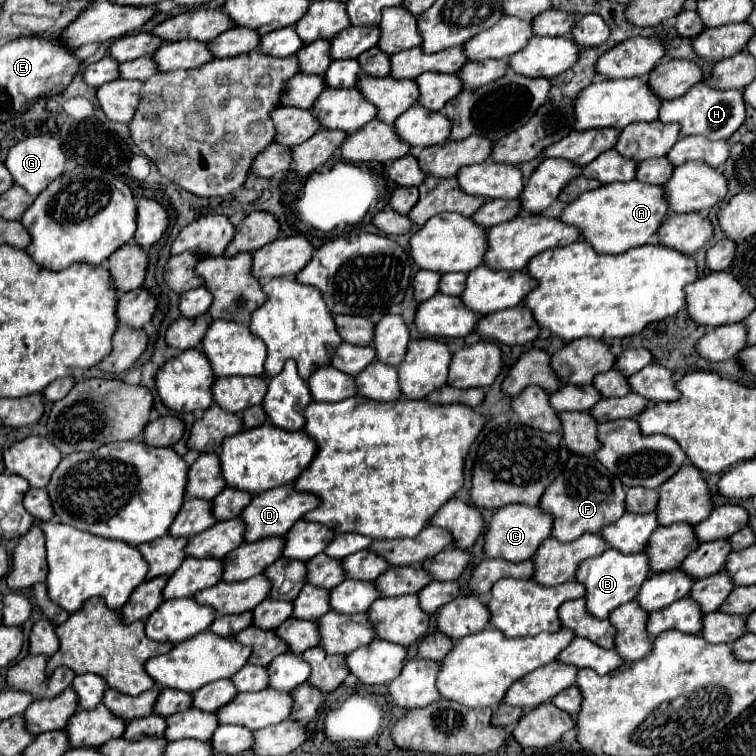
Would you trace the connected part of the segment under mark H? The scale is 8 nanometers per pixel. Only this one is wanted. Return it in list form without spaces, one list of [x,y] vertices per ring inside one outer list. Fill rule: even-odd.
[[[705,82],[695,84],[687,94],[665,100],[659,114],[661,122],[677,122],[681,124],[683,136],[703,134],[709,140],[723,140],[729,138],[745,120],[745,100],[741,90],[717,90],[707,86]]]

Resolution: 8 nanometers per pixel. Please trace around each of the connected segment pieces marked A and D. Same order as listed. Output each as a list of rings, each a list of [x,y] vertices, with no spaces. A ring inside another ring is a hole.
[[[639,180],[613,182],[597,190],[581,194],[575,202],[563,208],[561,220],[573,224],[581,230],[583,240],[587,240],[599,254],[623,254],[629,248],[637,248],[653,240],[659,226],[669,214],[669,204],[663,186],[643,184]]]
[[[293,484],[279,486],[277,490],[269,490],[269,494],[253,496],[251,504],[241,512],[241,518],[247,524],[245,540],[247,542],[255,542],[255,540],[261,540],[261,538],[267,538],[267,536],[285,536],[291,530],[291,526],[297,520],[301,520],[307,512],[317,508],[319,502],[321,500],[315,494],[311,494],[311,492],[297,492],[293,488]]]

